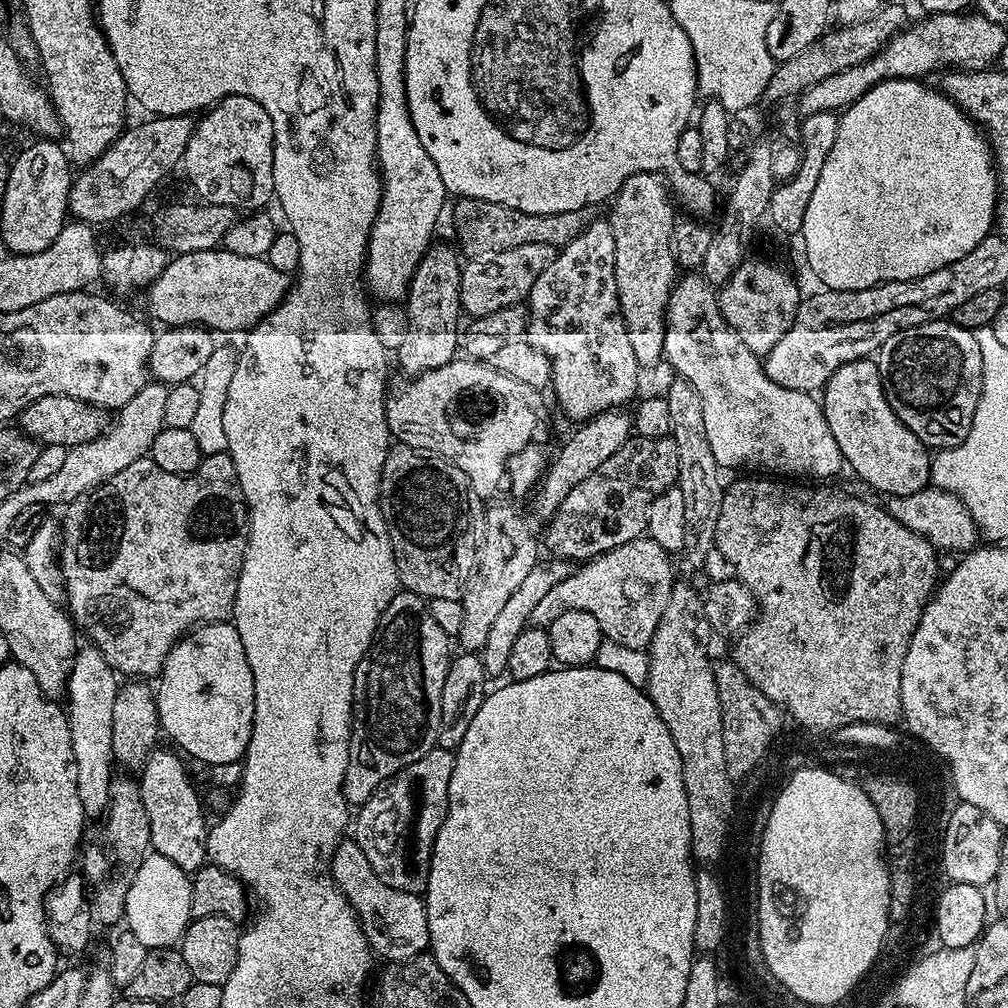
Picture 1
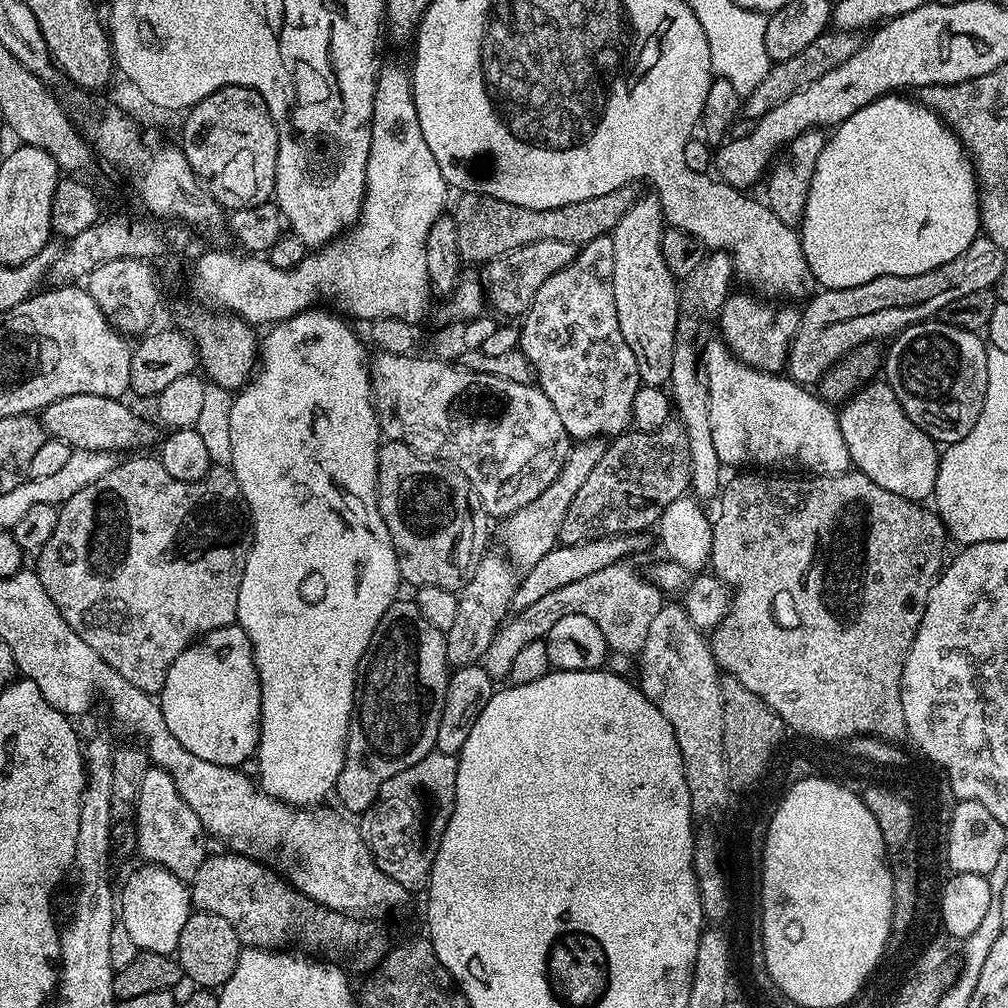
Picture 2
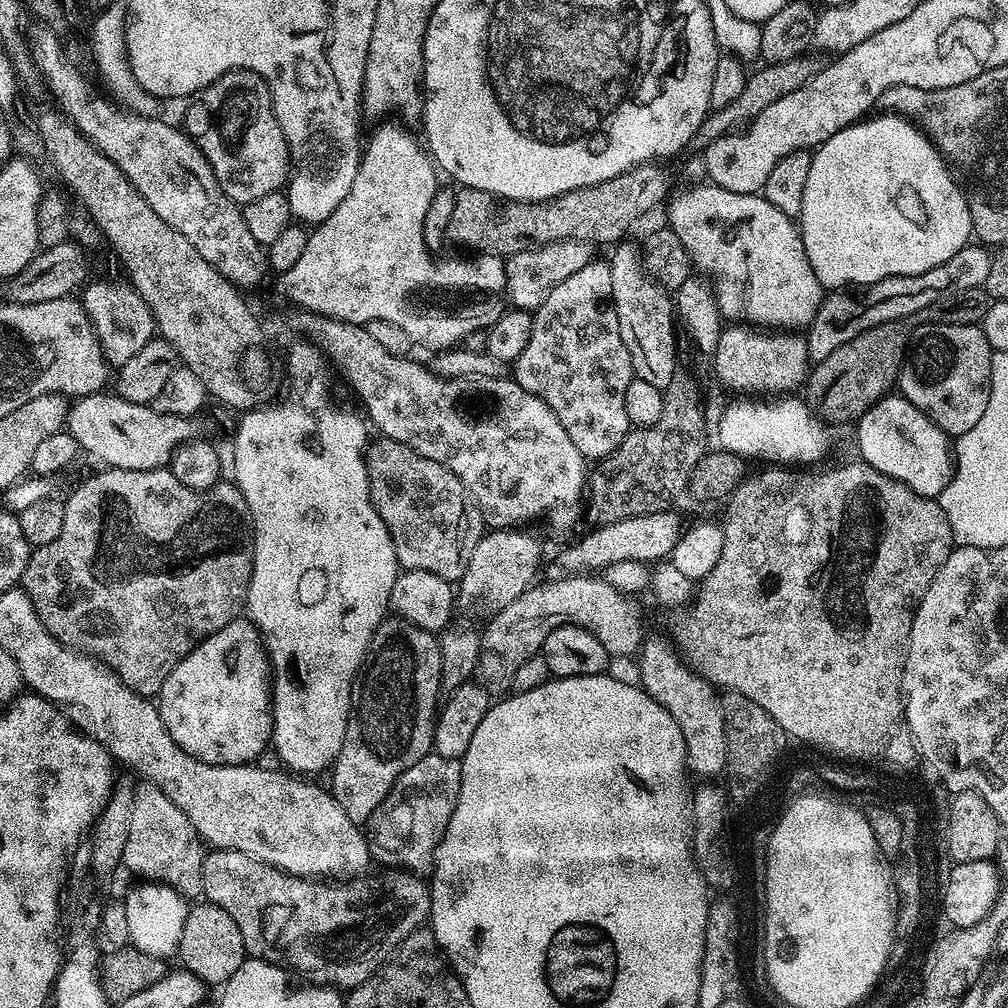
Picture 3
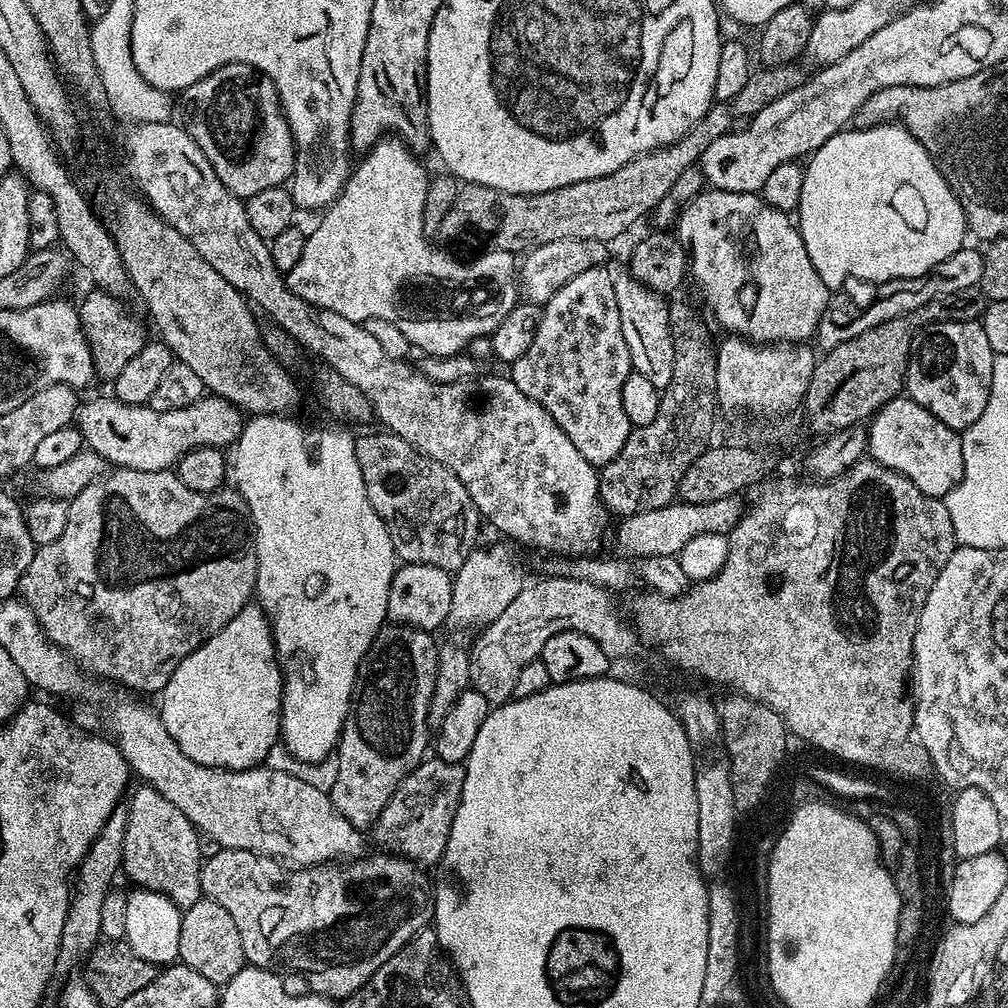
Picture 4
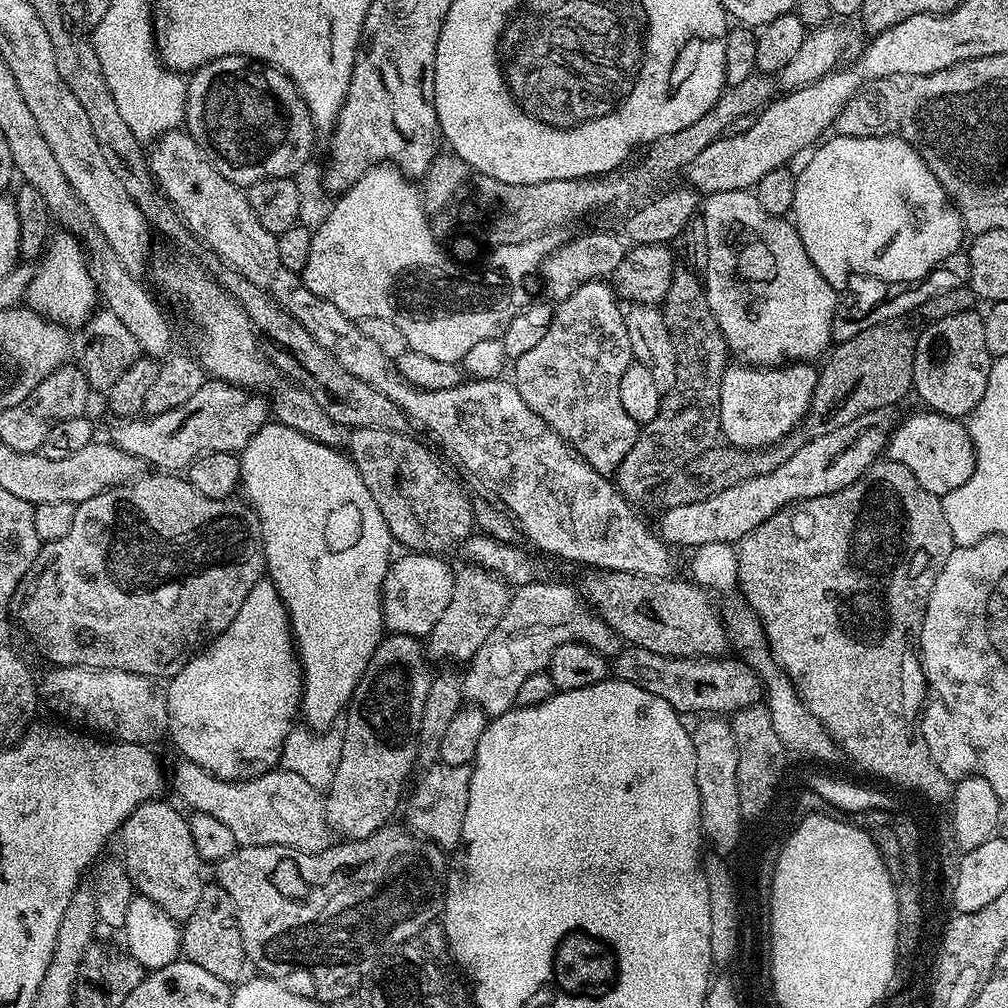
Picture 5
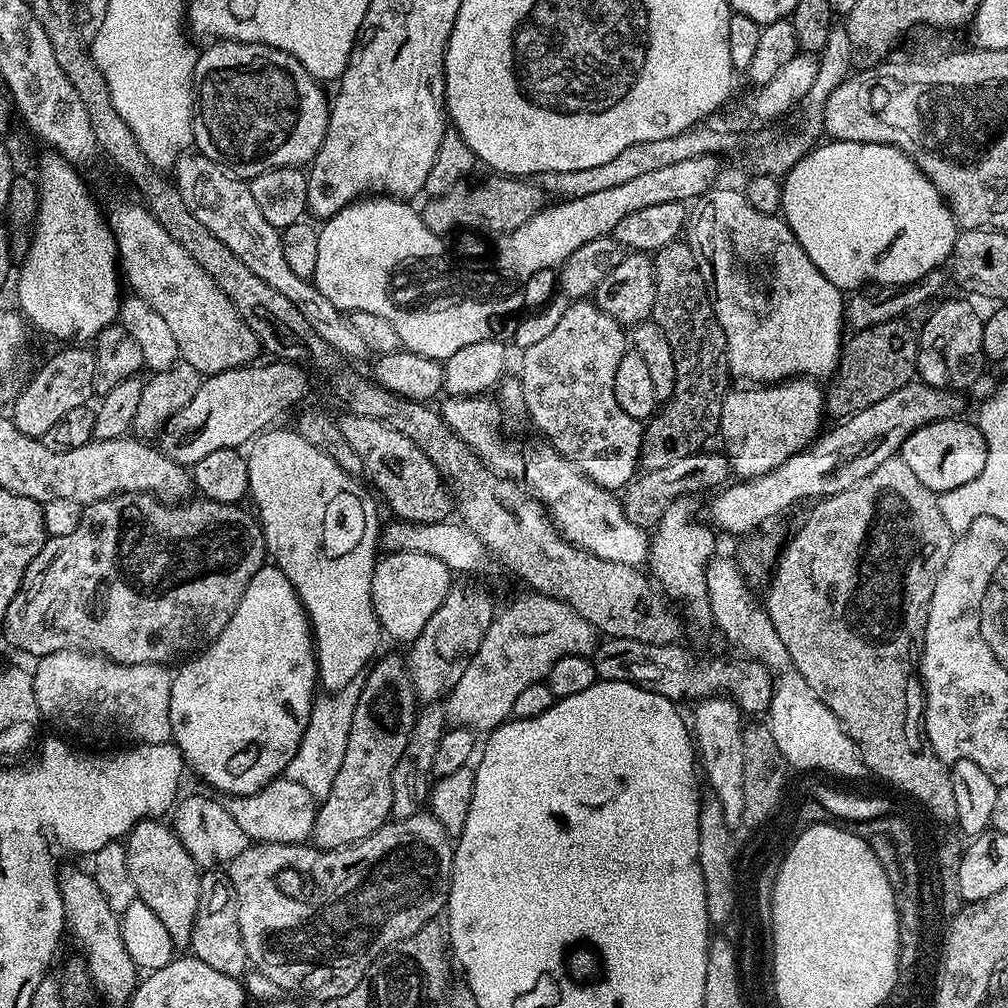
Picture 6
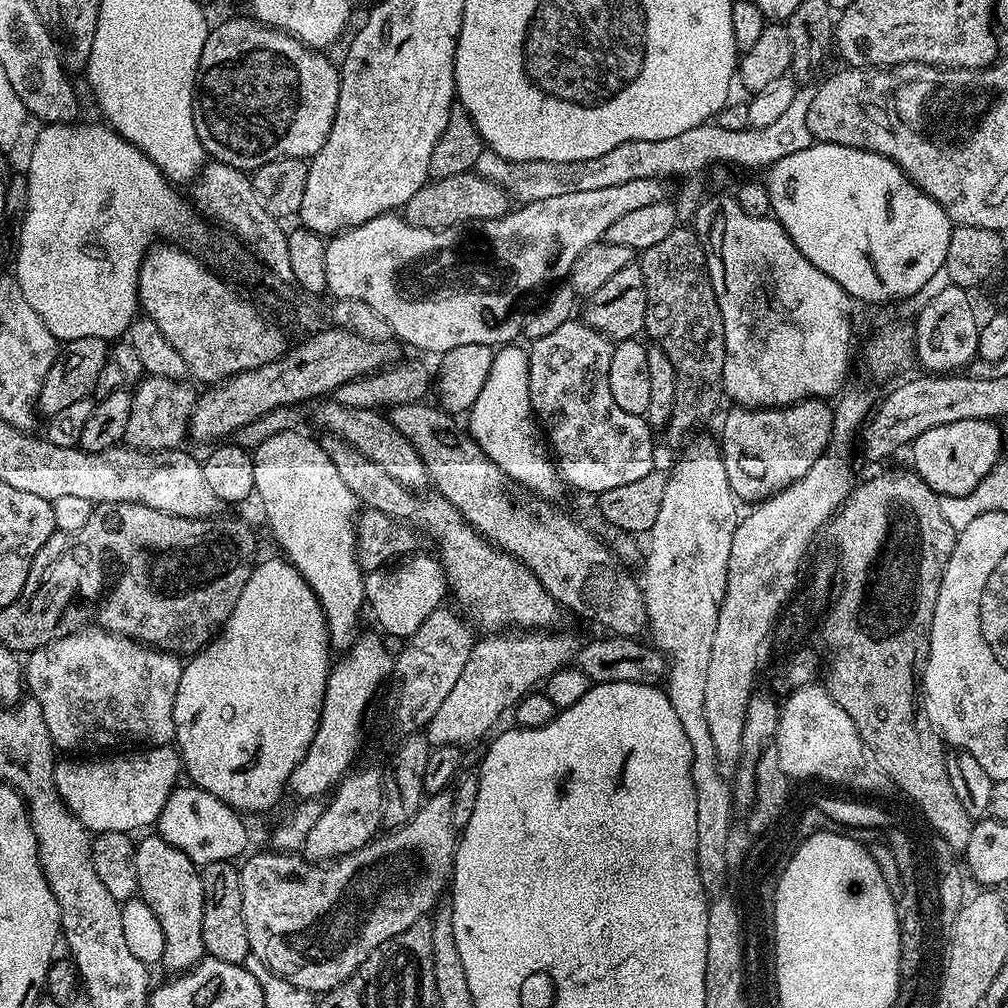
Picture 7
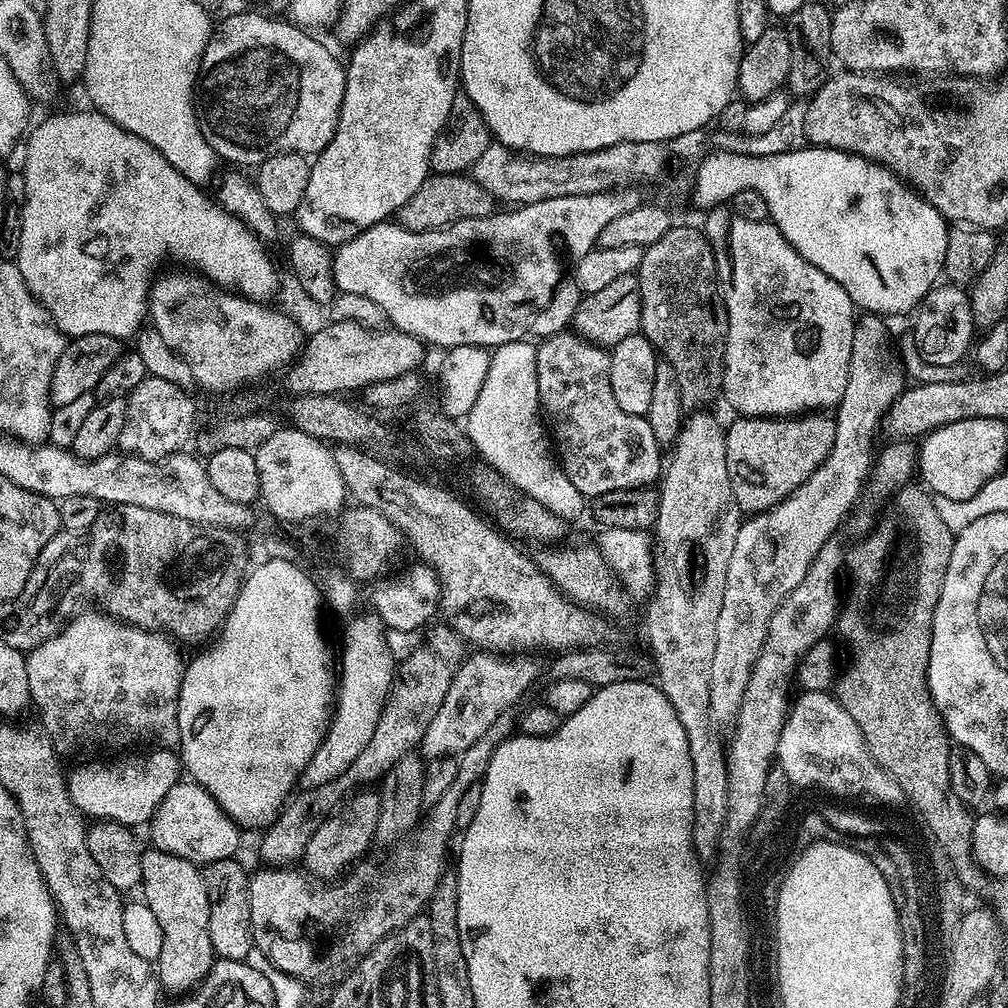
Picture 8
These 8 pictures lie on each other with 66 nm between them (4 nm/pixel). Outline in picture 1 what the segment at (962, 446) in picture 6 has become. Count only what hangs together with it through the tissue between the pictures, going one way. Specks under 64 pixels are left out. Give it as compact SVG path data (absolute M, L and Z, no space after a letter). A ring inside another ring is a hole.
M865 358L863 360L851 360L849 364L844 364L841 368L828 379L828 383L822 389L822 403L824 413L826 414L826 422L830 426L830 434L834 434L834 442L838 442L838 450L844 455L845 465L850 469L853 468L870 487L876 492L885 492L885 497L909 496L918 490L929 487L930 484L930 452L924 447L924 444L914 434L914 430L910 430L898 418L898 414L894 414L894 410L890 406L890 402L884 393L884 384L880 381L880 373L878 364L875 359Z

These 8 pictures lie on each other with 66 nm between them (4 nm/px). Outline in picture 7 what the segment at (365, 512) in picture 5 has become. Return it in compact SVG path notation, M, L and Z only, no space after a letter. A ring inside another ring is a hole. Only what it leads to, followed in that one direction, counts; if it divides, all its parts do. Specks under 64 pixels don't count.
M300 430L279 432L255 448L252 452L254 496L264 507L272 536L285 552L281 553L316 595L324 611L331 647L347 650L356 643L360 608L362 612L366 604L365 573L356 561L358 501L319 443L302 433Z

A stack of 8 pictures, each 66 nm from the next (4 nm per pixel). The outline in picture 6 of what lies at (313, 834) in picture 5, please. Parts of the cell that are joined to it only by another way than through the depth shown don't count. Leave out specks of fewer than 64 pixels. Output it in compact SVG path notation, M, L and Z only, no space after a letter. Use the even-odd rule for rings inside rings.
M281 778L271 780L262 790L245 796L234 796L227 801L228 813L242 826L249 841L261 844L302 844L311 837L316 821L318 802L298 782Z

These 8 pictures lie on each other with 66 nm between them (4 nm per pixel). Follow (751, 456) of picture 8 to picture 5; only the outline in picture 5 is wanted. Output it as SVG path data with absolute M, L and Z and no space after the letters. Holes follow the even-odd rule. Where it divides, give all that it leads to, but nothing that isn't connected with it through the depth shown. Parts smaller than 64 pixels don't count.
M743 362L733 363L722 374L720 395L720 431L723 439L734 448L767 448L804 423L808 407L814 398L814 386L818 384L818 368L812 362L789 362L775 368L758 368Z

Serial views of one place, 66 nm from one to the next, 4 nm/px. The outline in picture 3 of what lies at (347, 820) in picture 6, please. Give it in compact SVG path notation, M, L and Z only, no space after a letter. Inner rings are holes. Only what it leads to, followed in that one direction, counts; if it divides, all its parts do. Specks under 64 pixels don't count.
M395 614L382 621L364 655L356 681L352 683L352 705L346 722L346 738L342 742L342 750L336 763L330 769L331 794L355 824L363 825L370 818L370 814L378 810L382 798L390 794L400 775L410 770L414 762L433 751L436 713L442 703L441 674L440 641L433 633L422 630L414 622Z

